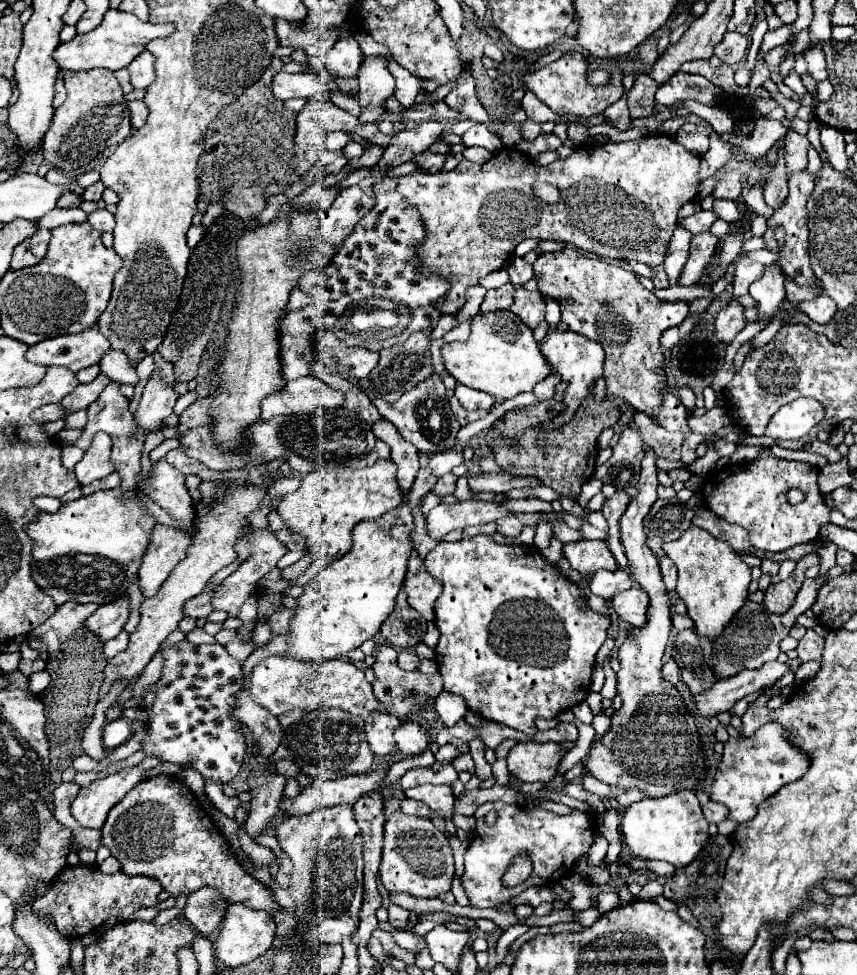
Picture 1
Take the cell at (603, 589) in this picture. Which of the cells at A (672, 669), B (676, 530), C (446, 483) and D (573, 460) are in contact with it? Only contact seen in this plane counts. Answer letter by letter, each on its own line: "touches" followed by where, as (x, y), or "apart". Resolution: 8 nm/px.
A: apart
B: apart
C: apart
D: apart

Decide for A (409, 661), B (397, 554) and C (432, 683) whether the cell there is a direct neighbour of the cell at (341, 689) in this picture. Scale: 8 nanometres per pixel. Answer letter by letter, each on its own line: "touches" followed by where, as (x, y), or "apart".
A: apart
B: touches (308, 661)
C: touches (376, 696)

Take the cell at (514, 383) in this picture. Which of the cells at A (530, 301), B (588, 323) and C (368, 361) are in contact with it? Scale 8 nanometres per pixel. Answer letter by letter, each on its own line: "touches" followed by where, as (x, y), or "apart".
A: touches (520, 319)
B: apart
C: apart

